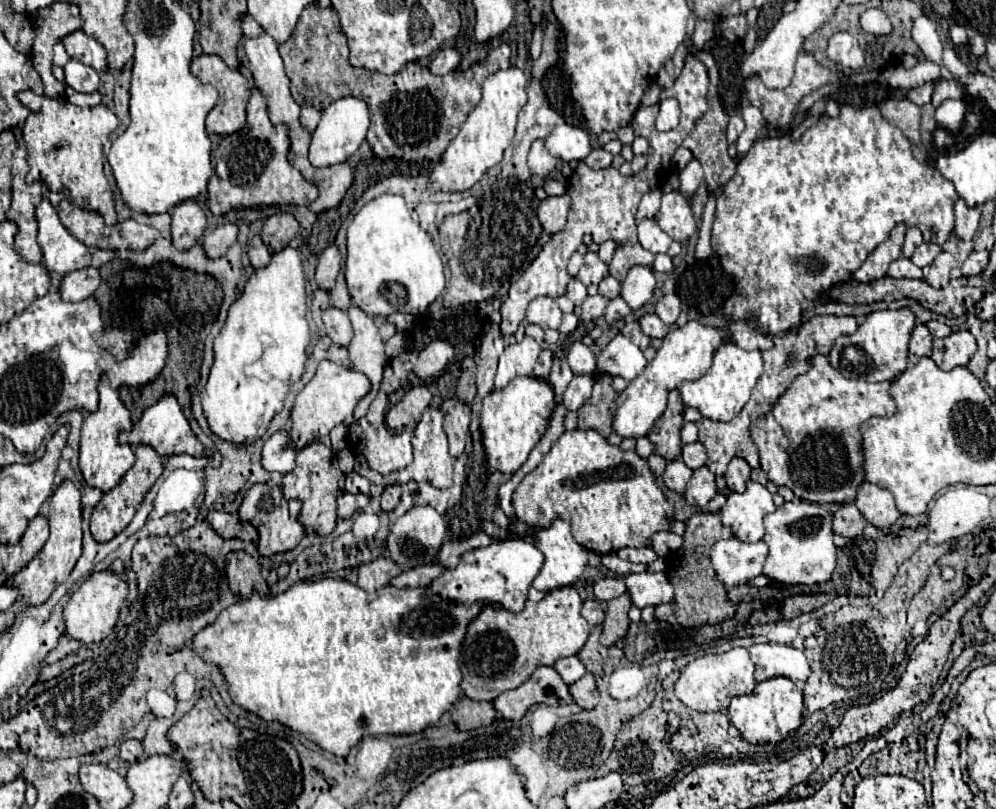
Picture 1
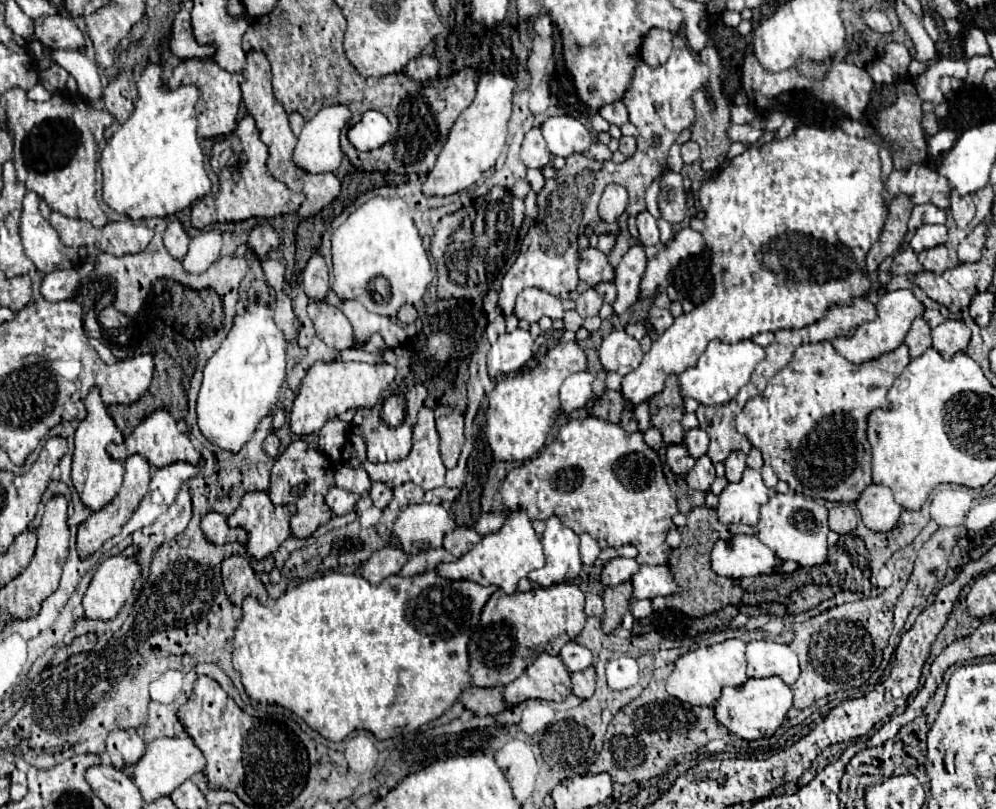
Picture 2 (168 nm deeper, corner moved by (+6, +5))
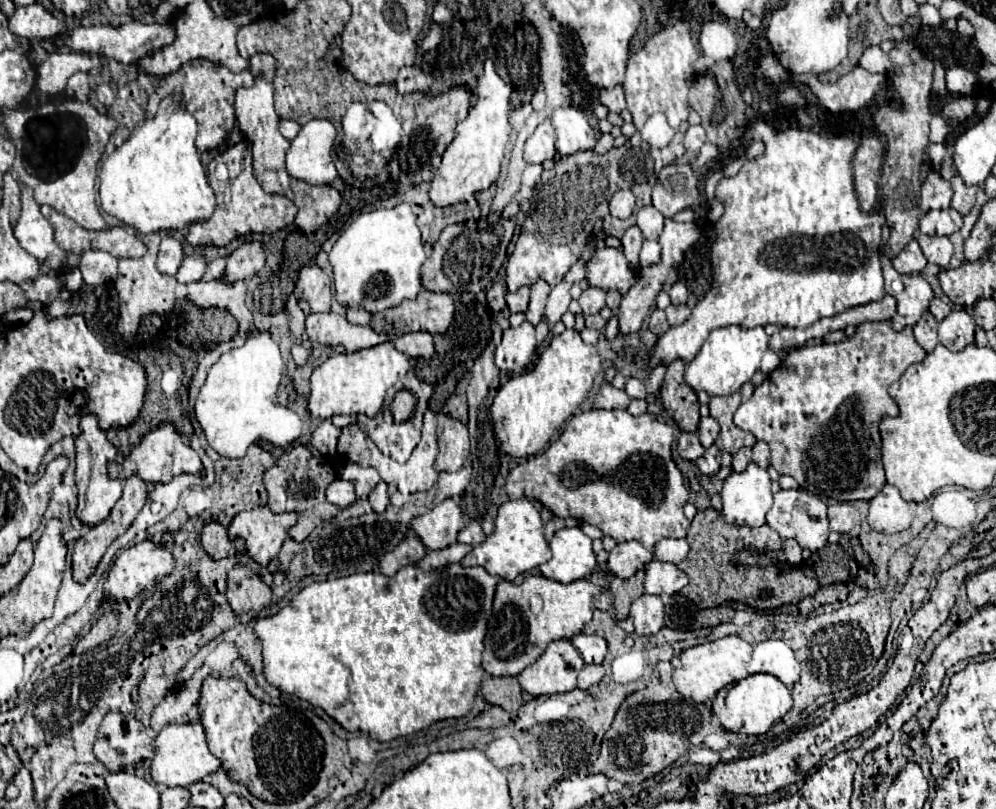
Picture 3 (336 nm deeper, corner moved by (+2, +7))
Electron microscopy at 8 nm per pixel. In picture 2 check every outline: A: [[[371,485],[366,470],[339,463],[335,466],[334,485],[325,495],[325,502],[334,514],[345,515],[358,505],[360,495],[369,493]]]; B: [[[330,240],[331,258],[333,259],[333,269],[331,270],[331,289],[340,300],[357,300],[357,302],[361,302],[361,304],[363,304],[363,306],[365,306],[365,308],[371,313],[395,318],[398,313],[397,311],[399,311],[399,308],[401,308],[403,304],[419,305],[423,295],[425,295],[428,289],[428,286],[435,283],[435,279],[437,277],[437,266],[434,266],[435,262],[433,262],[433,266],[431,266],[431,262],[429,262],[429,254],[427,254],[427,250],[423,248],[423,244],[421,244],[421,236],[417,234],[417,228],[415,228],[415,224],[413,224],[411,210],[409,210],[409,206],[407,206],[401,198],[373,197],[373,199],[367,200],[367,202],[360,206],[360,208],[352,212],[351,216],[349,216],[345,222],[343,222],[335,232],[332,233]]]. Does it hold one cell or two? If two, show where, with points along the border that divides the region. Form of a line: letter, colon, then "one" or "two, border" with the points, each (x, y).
A: two, border (333, 485), (346, 489), (359, 495)
B: one

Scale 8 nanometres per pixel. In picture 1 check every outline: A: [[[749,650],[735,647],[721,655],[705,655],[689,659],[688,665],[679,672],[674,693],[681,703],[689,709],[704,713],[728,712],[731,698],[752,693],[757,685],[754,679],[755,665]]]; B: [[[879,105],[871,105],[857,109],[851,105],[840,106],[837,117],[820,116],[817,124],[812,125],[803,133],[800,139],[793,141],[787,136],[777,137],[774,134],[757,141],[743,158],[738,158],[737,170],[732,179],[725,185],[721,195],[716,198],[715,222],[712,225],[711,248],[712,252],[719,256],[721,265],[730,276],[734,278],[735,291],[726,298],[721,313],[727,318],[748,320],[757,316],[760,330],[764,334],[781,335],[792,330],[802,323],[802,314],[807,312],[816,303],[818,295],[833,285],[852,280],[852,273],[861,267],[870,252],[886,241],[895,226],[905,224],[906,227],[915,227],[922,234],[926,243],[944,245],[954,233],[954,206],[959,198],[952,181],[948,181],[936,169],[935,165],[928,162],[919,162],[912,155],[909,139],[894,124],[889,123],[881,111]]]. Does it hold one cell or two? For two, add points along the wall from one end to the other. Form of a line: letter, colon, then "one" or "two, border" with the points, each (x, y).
A: one
B: one

